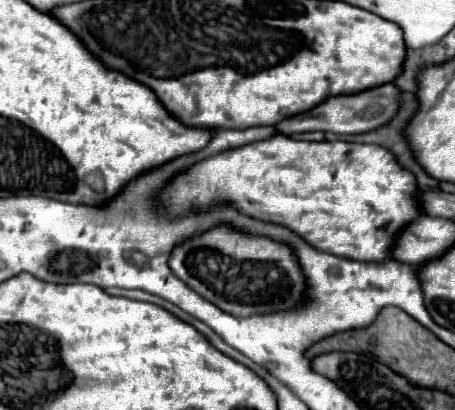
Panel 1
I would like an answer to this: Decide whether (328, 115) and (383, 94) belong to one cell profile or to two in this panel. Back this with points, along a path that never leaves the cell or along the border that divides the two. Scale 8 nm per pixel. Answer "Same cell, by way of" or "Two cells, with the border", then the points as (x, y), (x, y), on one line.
Same cell, by way of (349, 102)

